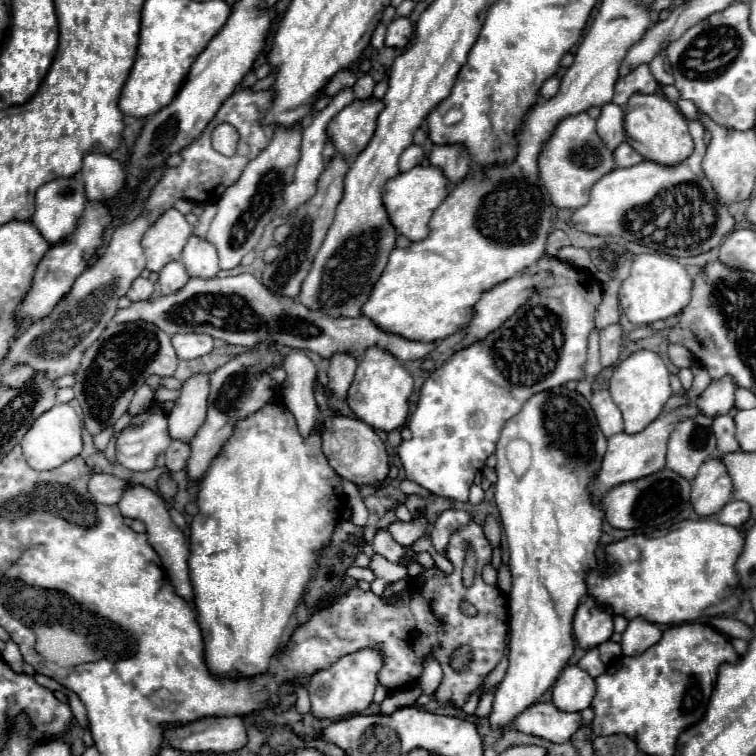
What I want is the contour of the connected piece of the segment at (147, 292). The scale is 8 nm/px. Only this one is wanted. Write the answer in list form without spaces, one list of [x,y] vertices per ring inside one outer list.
[[[138,277],[138,279],[132,283],[132,287],[130,287],[130,291],[128,291],[126,297],[128,297],[130,301],[146,301],[146,299],[150,299],[152,291],[154,291],[152,283],[150,283],[148,279],[144,279],[144,277]]]

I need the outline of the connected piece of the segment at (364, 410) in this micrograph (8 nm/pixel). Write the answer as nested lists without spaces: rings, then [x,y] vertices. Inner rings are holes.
[[[370,347],[364,359],[358,363],[356,377],[350,385],[346,401],[354,415],[362,419],[366,425],[374,427],[376,431],[392,433],[400,429],[408,417],[408,397],[412,395],[412,389],[414,381],[410,373],[400,365],[400,361],[390,353],[380,351],[378,347]]]

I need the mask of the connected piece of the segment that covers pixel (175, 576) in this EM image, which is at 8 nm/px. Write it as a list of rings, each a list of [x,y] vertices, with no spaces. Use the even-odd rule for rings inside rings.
[[[132,485],[126,489],[124,497],[118,503],[118,509],[124,517],[132,517],[132,519],[140,519],[146,525],[146,533],[148,533],[148,541],[154,547],[154,551],[160,555],[162,567],[166,571],[168,581],[172,583],[176,595],[180,595],[184,601],[192,603],[194,599],[194,589],[192,589],[192,581],[190,581],[190,569],[188,569],[188,557],[190,557],[190,545],[188,539],[184,535],[184,531],[170,519],[168,509],[164,505],[164,501],[160,499],[160,495],[144,485]]]

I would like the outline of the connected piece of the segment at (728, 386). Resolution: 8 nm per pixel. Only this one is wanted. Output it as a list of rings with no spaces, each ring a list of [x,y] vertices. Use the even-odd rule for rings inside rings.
[[[728,377],[720,381],[712,381],[710,387],[696,399],[696,407],[702,415],[710,419],[718,415],[726,415],[734,407],[734,391],[736,385]]]

